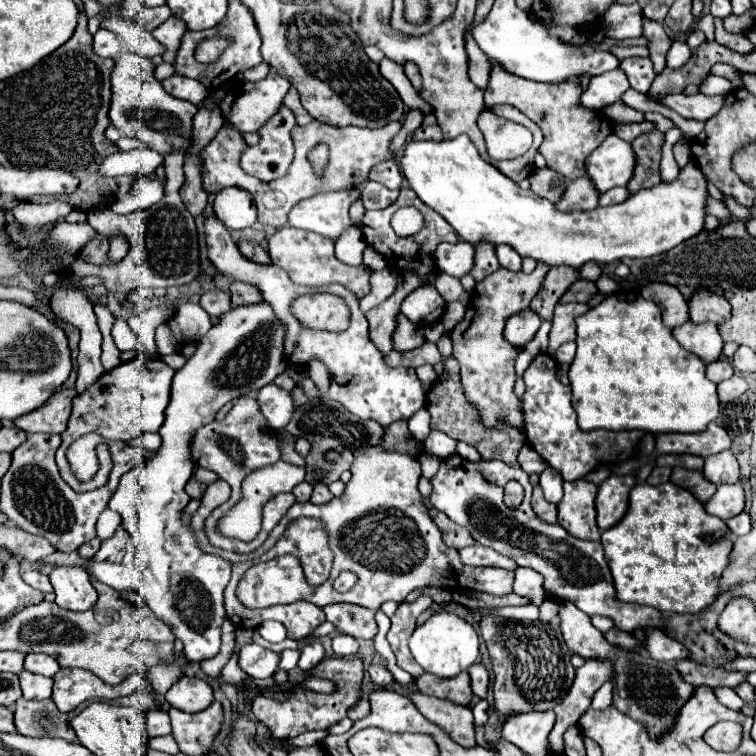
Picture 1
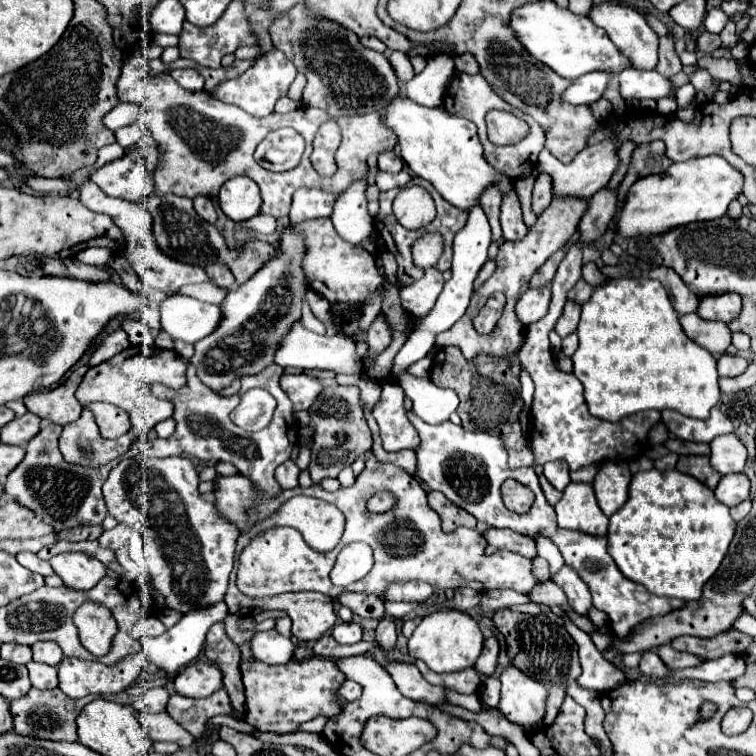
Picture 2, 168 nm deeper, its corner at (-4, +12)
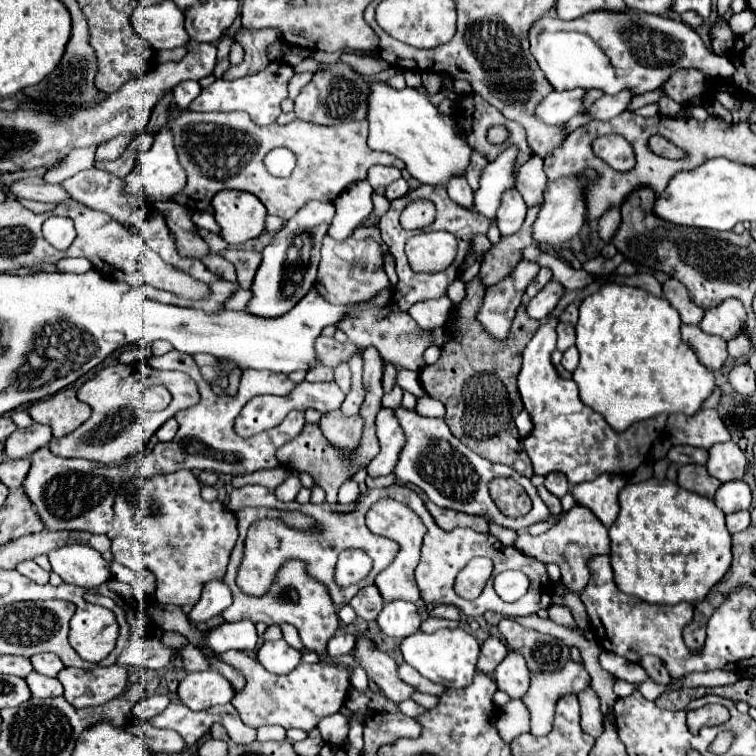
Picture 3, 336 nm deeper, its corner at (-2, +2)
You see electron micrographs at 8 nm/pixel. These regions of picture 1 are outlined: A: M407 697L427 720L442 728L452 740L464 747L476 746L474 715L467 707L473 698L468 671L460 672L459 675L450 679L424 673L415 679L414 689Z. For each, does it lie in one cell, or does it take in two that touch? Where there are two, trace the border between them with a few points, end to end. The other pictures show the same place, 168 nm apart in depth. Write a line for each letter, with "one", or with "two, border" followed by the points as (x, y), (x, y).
A: two, border (414, 689), (427, 695), (449, 699), (466, 706)

